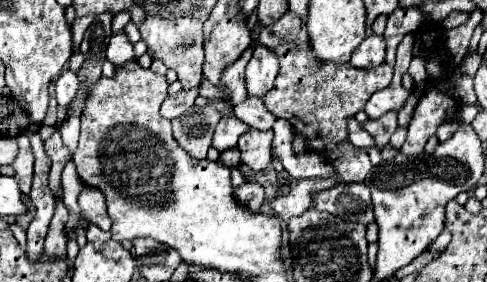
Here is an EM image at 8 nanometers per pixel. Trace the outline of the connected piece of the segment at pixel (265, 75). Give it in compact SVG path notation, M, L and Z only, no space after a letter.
M262 44L254 46L254 54L246 66L246 88L250 96L264 96L276 80L278 60L276 54Z

